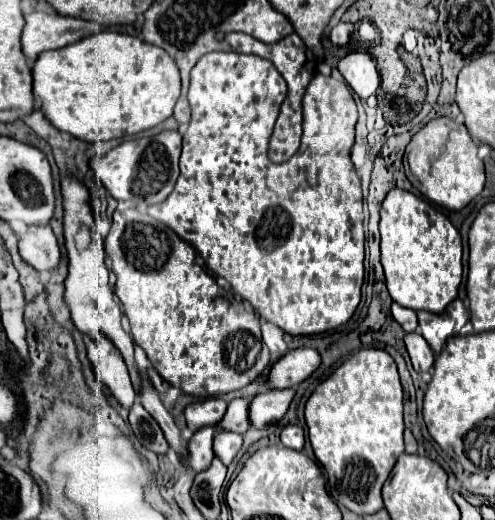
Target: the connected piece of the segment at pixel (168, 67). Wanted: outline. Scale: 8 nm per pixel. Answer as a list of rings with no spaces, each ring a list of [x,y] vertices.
[[[98,32],[76,44],[42,52],[34,62],[32,74],[34,96],[40,96],[42,112],[50,124],[84,142],[104,142],[154,128],[172,116],[174,104],[180,96],[180,72],[166,50],[118,32]]]

